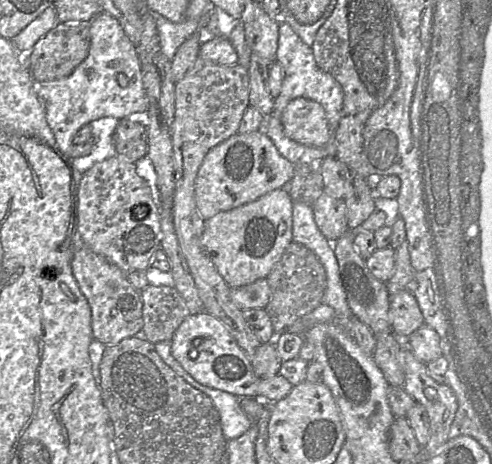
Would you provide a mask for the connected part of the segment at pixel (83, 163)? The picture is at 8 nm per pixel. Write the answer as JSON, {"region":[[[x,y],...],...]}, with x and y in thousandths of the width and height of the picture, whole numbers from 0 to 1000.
{"region":[[[226,250],[207,252],[181,265],[191,297],[185,328],[175,336],[146,345],[150,360],[165,375],[173,373],[193,351],[238,334],[230,306],[230,289],[240,265],[242,259]]]}

